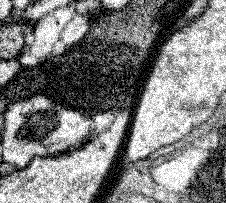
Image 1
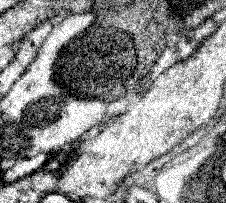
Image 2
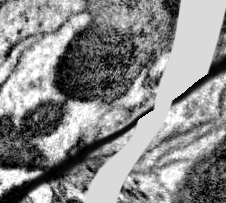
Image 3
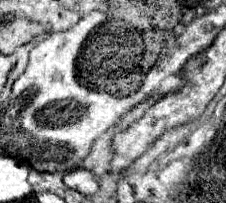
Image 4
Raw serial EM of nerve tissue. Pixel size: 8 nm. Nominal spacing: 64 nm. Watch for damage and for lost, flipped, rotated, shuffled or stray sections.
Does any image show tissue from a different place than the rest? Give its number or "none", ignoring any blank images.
none

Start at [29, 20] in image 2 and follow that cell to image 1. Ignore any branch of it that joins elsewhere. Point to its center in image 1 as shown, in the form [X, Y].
[3, 71]

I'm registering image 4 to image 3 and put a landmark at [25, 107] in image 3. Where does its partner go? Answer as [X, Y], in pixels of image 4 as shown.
[33, 100]

